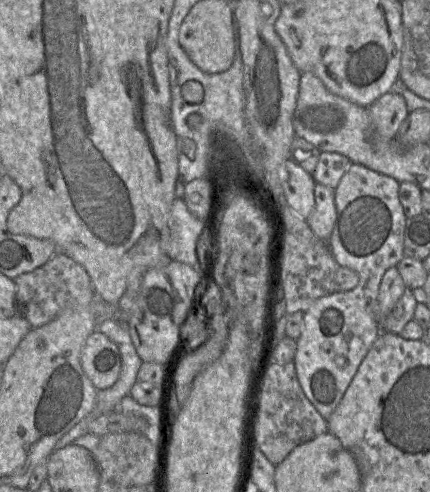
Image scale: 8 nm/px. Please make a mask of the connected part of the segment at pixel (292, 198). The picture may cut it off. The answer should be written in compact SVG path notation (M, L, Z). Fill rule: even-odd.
M288 158L279 168L279 177L288 205L299 217L307 220L315 206L316 182L312 175Z

